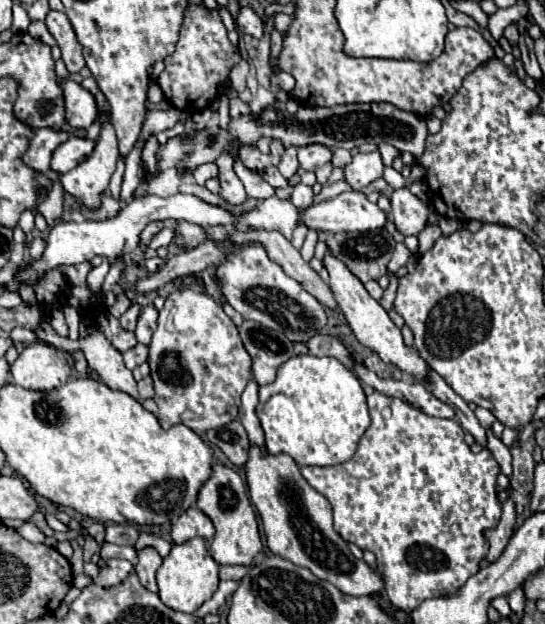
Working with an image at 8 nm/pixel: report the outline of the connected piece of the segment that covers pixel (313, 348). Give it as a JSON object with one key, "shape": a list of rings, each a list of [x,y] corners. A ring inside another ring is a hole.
{"shape":[[[316,334],[312,336],[308,342],[306,342],[306,348],[310,354],[314,356],[332,356],[336,360],[340,360],[344,366],[348,368],[354,368],[354,358],[352,354],[348,352],[348,348],[336,338],[336,336],[330,336],[330,334]]]}

